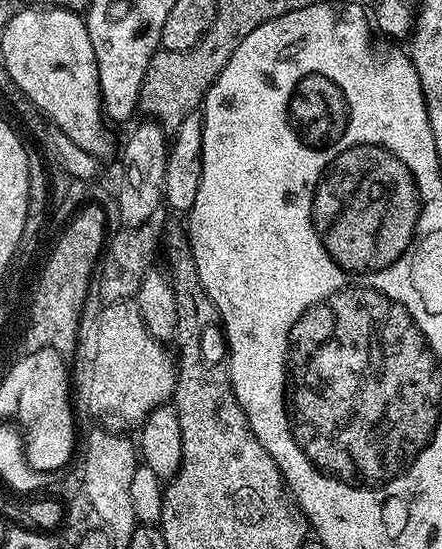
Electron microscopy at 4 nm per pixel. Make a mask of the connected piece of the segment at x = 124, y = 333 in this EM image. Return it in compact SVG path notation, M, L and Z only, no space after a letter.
M122 301L104 308L91 329L91 339L86 350L77 351L72 364L74 384L85 408L101 422L105 429L117 432L127 431L127 426L139 427L154 412L154 408L173 401L176 393L177 367L168 359L165 343L156 338L146 328L142 312L136 306Z

